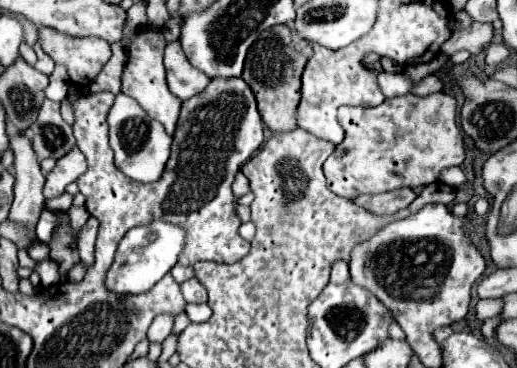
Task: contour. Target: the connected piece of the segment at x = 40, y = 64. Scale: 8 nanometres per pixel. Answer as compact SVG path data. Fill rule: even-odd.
M35 44L33 48L35 48L35 54L37 54L35 68L37 68L39 72L43 72L45 76L49 76L49 74L53 72L53 66L55 66L55 64L53 64L53 60L51 60L51 58L49 58L49 56L47 56L47 54L45 54L41 48L39 48L39 44Z

